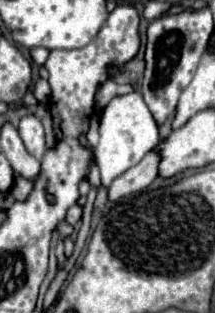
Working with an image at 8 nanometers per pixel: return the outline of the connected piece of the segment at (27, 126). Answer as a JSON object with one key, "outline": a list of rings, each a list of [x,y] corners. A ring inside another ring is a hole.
{"outline":[[[27,115],[27,117],[21,119],[19,135],[21,135],[27,151],[33,157],[43,159],[43,155],[45,155],[45,131],[43,131],[41,121],[35,115]]]}

